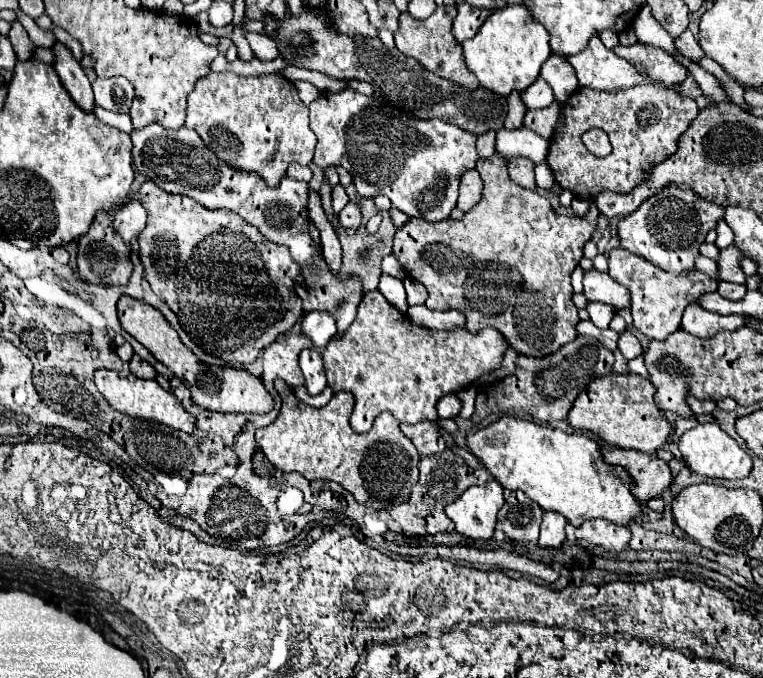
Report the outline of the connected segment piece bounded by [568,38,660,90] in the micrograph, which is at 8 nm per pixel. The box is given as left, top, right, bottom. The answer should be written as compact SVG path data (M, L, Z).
M592 38L590 46L574 56L568 56L568 62L574 66L576 76L580 86L588 86L592 90L626 90L632 86L640 86L640 84L656 84L660 86L660 82L652 82L652 78L644 78L644 74L638 74L638 70L624 58L618 58L612 50L608 50L600 38Z

